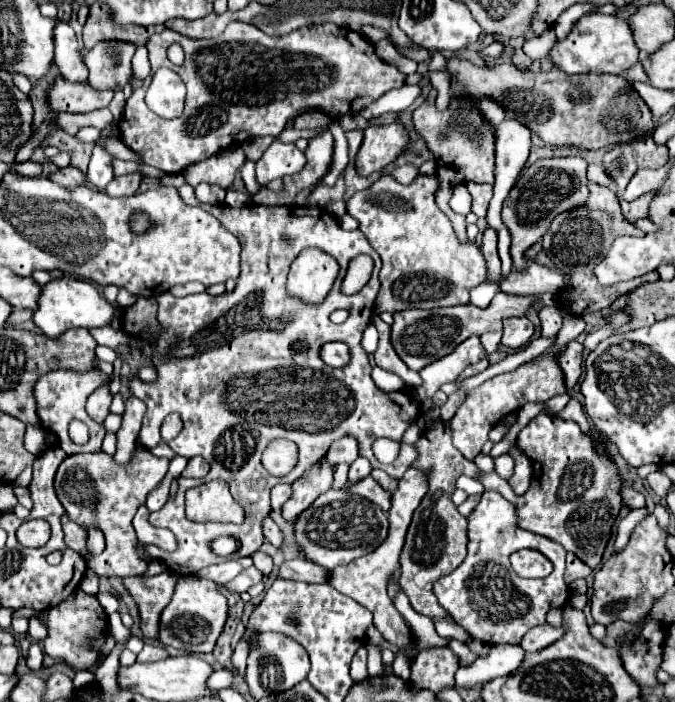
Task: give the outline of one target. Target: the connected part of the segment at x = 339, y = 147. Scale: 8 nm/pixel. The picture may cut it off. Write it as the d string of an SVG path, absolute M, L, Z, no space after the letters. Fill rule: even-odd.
M334 122L330 126L330 132L334 134L336 146L334 146L334 162L332 162L332 168L330 168L328 176L324 176L324 180L320 182L324 186L332 186L336 182L336 178L342 174L342 170L346 168L346 164L348 164L348 146L346 146L346 138L344 138L342 126L338 122Z

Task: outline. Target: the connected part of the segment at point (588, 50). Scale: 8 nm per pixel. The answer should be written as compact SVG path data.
M608 14L582 16L564 40L556 40L550 50L550 62L554 68L574 74L620 74L638 62L638 48L626 20Z

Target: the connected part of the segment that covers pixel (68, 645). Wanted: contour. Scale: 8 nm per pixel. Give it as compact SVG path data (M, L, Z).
M80 588L64 602L66 610L46 610L46 612L36 612L32 608L21 608L15 611L12 615L15 617L26 617L30 619L36 616L42 620L42 622L48 628L48 636L46 636L46 654L52 656L52 658L58 658L58 660L64 660L68 662L70 666L74 668L88 668L96 658L98 654L96 652L90 652L86 648L86 644L90 640L94 640L98 634L102 634L102 630L108 628L108 616L104 612L104 608L100 606L98 598L92 596L92 594L86 594L82 592Z

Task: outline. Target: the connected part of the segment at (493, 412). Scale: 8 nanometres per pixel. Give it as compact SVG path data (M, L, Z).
M564 318L562 328L558 332L558 340L556 346L546 350L542 356L538 356L532 364L522 364L520 368L516 368L514 372L508 374L500 374L494 376L490 380L486 380L484 384L480 384L478 388L470 390L466 394L466 400L462 402L462 406L456 410L454 418L450 420L450 428L452 428L452 441L456 448L469 460L473 460L482 450L482 446L488 440L488 432L492 430L492 426L496 426L504 416L508 416L510 412L520 410L524 404L528 402L548 402L550 398L564 394L566 386L564 386L564 376L562 370L556 364L556 354L570 342L576 340L576 336L584 330L584 320L582 318Z

